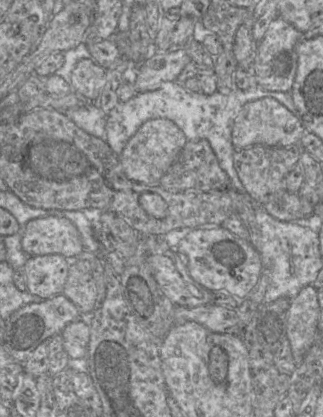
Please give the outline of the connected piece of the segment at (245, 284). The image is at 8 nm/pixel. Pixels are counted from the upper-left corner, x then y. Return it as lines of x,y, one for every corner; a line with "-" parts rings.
223,226
193,228
176,246
185,261
188,274
198,284
210,291
226,291
245,298
254,288
262,271
261,256
247,240
232,234

